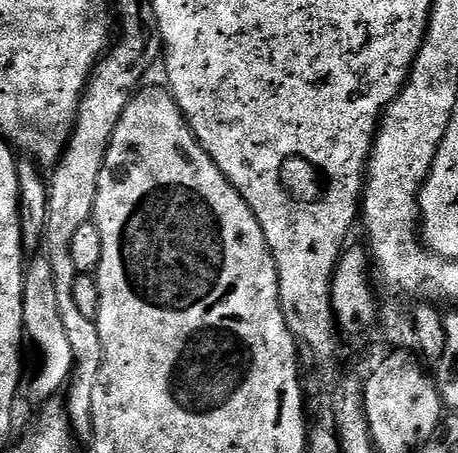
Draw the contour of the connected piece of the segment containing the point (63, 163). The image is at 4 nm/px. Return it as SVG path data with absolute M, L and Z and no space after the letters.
M127 16L123 24L127 27L127 33L112 43L95 65L95 71L91 73L91 80L83 92L83 101L79 103L79 113L71 140L52 171L55 173L49 176L47 189L45 254L51 259L53 278L57 285L57 303L75 359L75 367L71 369L69 383L65 388L65 407L71 417L71 426L80 437L92 435L93 390L97 374L101 374L103 347L94 319L82 313L75 297L75 287L81 274L77 270L77 262L73 262L73 236L81 226L92 223L97 202L97 182L101 178L101 166L105 166L105 154L109 150L113 130L117 130L117 122L121 122L125 106L129 106L132 96L144 83L143 75L151 64L150 58L147 57L147 32L143 29L142 22L135 16Z

